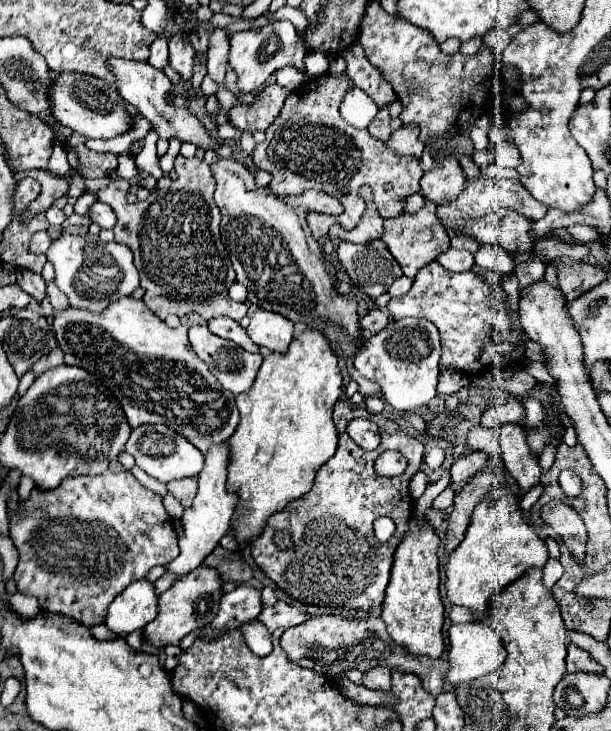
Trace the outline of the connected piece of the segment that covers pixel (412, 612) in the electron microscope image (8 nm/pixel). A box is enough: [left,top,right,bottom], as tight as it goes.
[381,511,445,659]

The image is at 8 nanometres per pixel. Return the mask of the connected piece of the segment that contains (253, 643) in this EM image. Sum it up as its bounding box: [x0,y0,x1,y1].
[241,621,271,655]

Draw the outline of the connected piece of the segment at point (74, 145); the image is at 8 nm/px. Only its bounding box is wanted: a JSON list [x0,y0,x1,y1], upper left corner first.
[67,135,117,179]

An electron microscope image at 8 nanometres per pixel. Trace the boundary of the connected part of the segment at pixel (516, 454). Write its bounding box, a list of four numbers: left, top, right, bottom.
[497,423,541,493]

